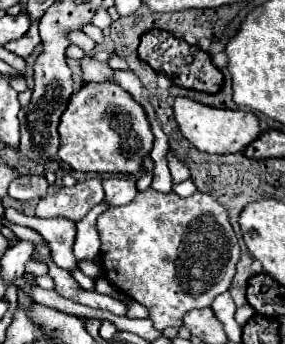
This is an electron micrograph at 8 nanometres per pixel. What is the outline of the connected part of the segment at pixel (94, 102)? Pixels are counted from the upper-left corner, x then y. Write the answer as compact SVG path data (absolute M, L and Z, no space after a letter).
M116 81L82 85L70 97L58 133L60 159L82 173L124 173L136 177L144 167L144 157L148 157L154 147L152 125L144 107Z

